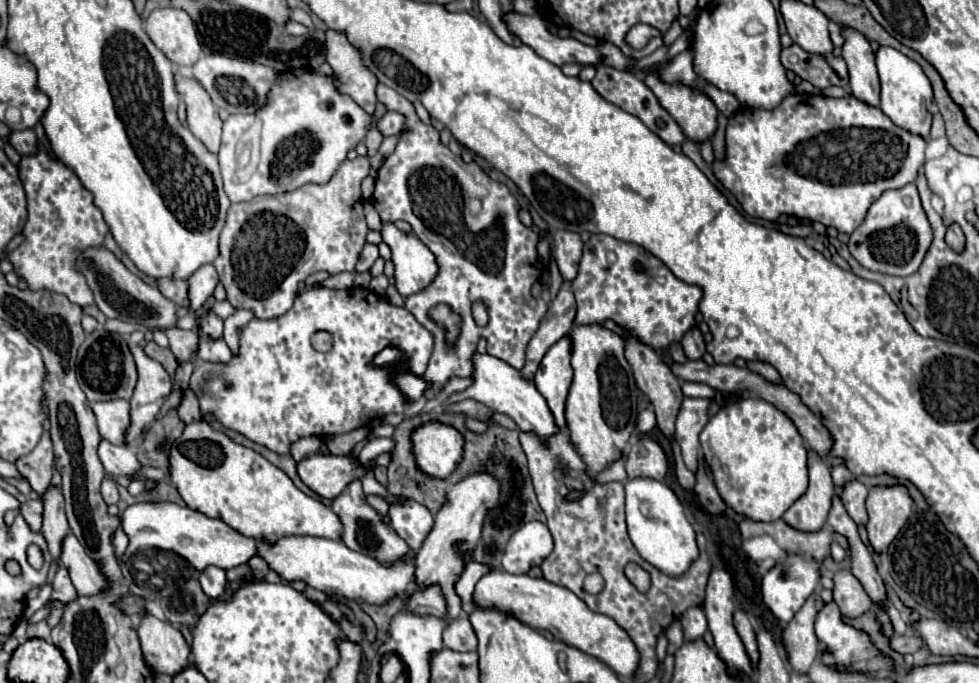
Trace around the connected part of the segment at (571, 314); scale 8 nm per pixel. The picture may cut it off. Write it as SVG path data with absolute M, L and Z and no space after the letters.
M563 282L559 294L551 302L545 318L541 320L539 330L527 344L525 366L519 370L525 380L533 380L541 364L541 358L557 340L561 340L561 336L565 336L573 328L573 320L575 320L575 296L569 290L569 282Z

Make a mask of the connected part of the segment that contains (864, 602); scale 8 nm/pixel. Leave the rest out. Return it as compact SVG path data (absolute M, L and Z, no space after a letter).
M849 570L835 572L833 582L833 600L839 606L843 618L859 618L873 608L873 602L869 596L865 596L865 590L861 584L857 584L857 578Z

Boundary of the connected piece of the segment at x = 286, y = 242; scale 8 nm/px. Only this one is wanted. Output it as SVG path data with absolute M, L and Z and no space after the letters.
M357 156L355 160L345 160L333 180L325 186L307 184L305 188L299 188L297 192L281 194L281 196L259 196L249 202L239 202L229 208L225 228L221 232L219 242L219 256L213 262L213 266L219 272L221 284L227 290L227 300L233 304L233 308L245 308L255 314L255 318L261 320L273 320L283 316L297 296L299 284L315 274L315 272L353 272L355 264L359 260L359 254L365 246L365 236L369 232L365 224L363 204L361 204L361 182L369 176L369 158Z

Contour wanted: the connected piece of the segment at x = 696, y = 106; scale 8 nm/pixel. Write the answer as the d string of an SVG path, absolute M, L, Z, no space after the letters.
M645 76L645 84L653 88L663 108L681 126L685 138L701 144L709 140L717 130L717 108L701 92L689 92L689 88L673 88L673 84L661 84L657 76Z

